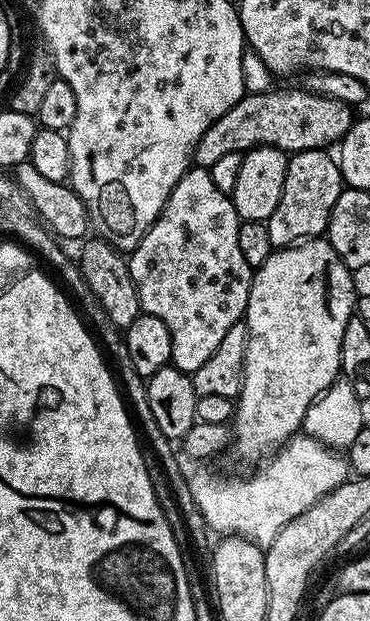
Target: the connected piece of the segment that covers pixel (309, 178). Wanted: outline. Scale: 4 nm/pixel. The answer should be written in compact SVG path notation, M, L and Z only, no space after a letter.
M310 148L290 153L285 170L285 190L277 210L266 220L272 249L290 248L292 244L322 237L329 226L329 214L337 206L337 198L345 187L338 159L330 151Z

